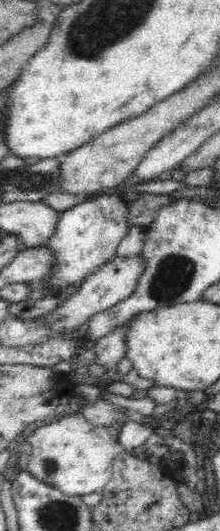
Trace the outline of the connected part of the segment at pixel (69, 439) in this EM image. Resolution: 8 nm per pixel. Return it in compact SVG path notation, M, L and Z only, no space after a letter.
M79 408L37 427L23 441L31 445L26 469L29 474L67 495L78 496L102 491L113 475L115 456L123 448L115 442L106 427L89 423Z

